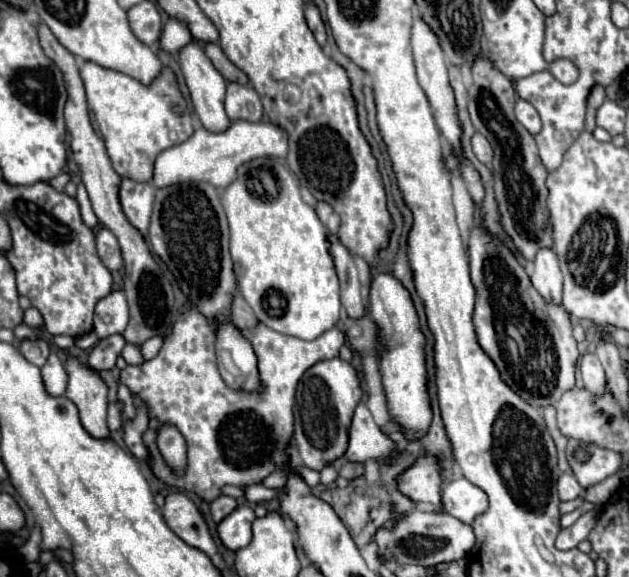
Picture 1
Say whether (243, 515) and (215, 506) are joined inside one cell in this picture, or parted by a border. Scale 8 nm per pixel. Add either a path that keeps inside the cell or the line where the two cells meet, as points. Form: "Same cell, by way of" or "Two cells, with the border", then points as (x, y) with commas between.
Two cells, with the border (217, 524), (224, 517), (233, 513), (234, 509), (241, 502)

